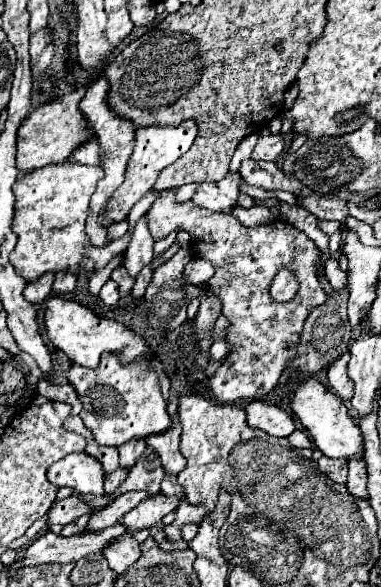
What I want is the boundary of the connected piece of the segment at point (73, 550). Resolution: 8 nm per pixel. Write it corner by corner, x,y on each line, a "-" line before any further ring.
121,523
103,531
83,531
71,537
61,537
53,531
47,531
27,547
23,565
79,561
81,557
103,553
103,549
111,545
111,541
117,541
125,533
127,529

